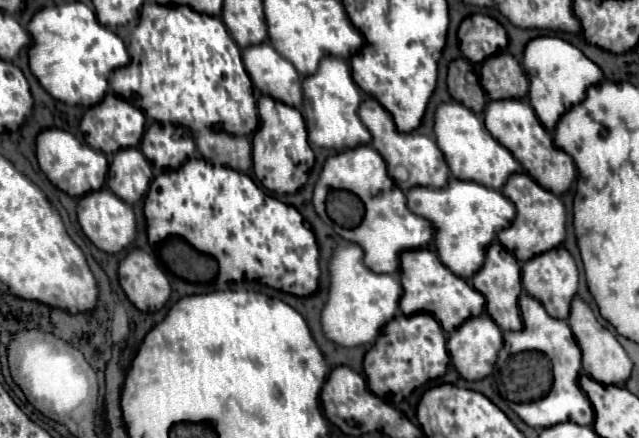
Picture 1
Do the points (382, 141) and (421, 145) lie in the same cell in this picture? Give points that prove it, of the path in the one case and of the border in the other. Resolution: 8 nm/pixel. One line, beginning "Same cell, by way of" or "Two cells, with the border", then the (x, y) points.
Same cell, by way of (402, 146)

